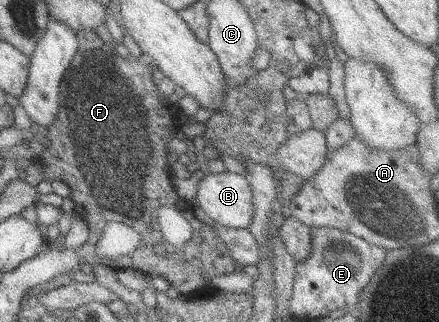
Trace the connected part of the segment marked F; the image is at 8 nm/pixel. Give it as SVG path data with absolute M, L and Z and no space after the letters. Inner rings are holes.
M80 30L76 33L76 37L78 40L77 52L75 53L75 56L73 57L69 68L67 68L67 70L65 71L62 84L60 84L59 86L59 94L61 94L61 99L59 99L59 115L57 115L57 119L55 119L55 124L47 128L47 131L45 132L47 139L49 140L49 148L46 148L45 151L47 159L44 159L41 156L39 156L39 158L37 157L32 159L30 161L31 166L29 166L29 168L27 168L25 172L18 172L18 179L21 179L24 182L31 184L35 188L37 188L39 183L43 182L43 180L50 182L61 181L69 186L69 188L71 189L71 193L68 196L68 207L74 215L83 217L85 220L87 220L90 229L89 239L86 241L85 244L77 249L79 250L79 252L77 252L77 255L79 255L79 259L83 263L89 263L93 267L100 262L102 264L107 263L106 260L99 260L96 257L95 246L97 245L99 238L101 238L102 236L105 225L108 222L117 221L128 224L129 226L131 226L131 228L133 228L133 230L135 230L135 232L139 232L139 236L141 236L141 247L139 247L139 249L135 250L133 253L127 255L127 258L129 258L129 266L134 269L142 270L145 274L149 276L152 274L157 274L157 276L163 276L163 278L165 278L165 280L168 280L171 283L172 287L176 288L181 294L188 293L194 291L195 289L198 289L199 287L202 287L203 285L209 283L212 278L215 278L215 276L234 272L236 270L237 264L231 258L229 252L227 252L227 248L225 248L223 240L221 240L221 238L219 238L217 234L213 234L213 232L211 232L212 230L205 223L198 221L195 215L193 216L193 222L195 222L195 224L193 224L192 238L191 240L189 240L189 242L187 242L180 258L176 259L172 254L164 254L159 257L155 255L155 246L159 244L165 244L163 236L159 230L159 207L173 206L177 209L183 210L183 212L188 212L188 214L194 212L194 207L183 197L179 197L179 195L177 195L176 188L174 184L172 184L171 180L173 177L172 172L170 172L169 168L167 167L167 144L170 140L172 140L174 135L178 134L178 127L180 122L179 118L182 115L181 110L178 108L177 104L173 104L168 100L168 98L165 98L165 95L159 92L156 83L153 82L152 72L157 68L154 60L149 55L142 54L139 57L128 56L129 60L121 60L117 52L113 54L113 50L111 50L111 45L109 46L107 43L103 42L101 40L101 37L99 37L99 35L97 35L95 31ZM103 66L109 66L109 70L113 68L113 72L103 72L103 70L101 70Z

